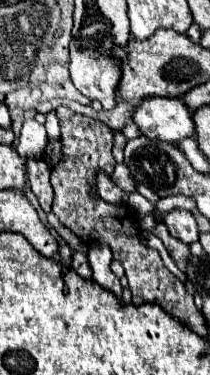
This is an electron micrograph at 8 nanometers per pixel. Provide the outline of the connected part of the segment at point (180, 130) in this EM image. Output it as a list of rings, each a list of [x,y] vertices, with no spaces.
[[[146,97],[134,107],[132,119],[148,139],[178,143],[194,135],[194,121],[182,99]]]

